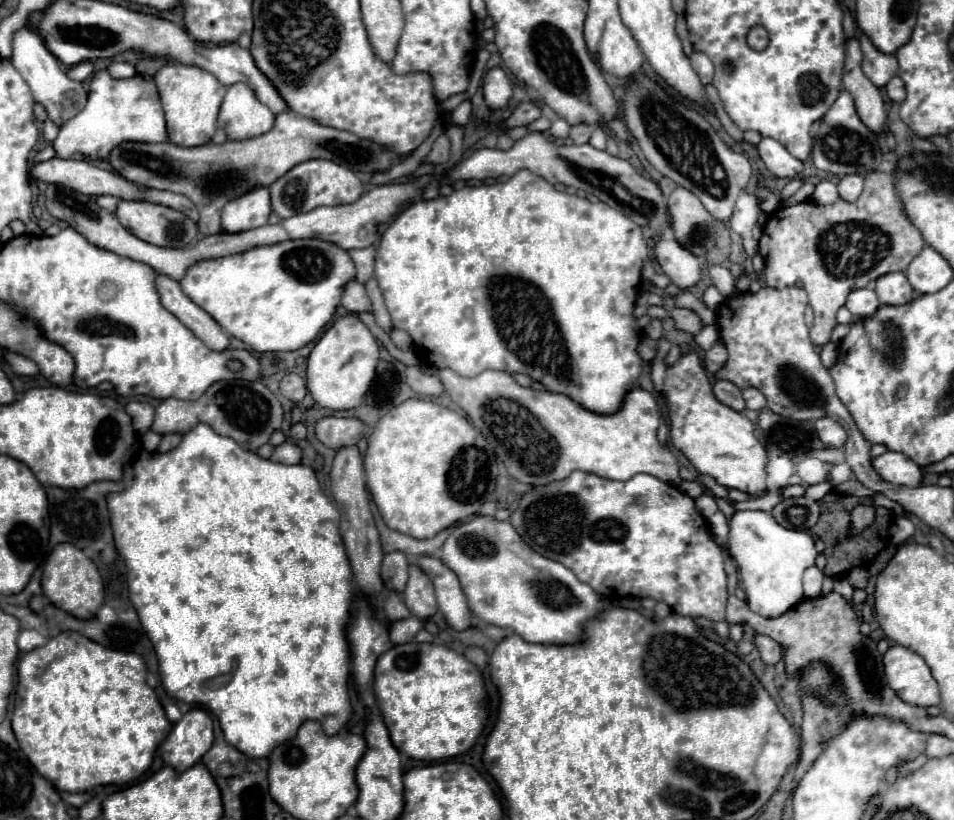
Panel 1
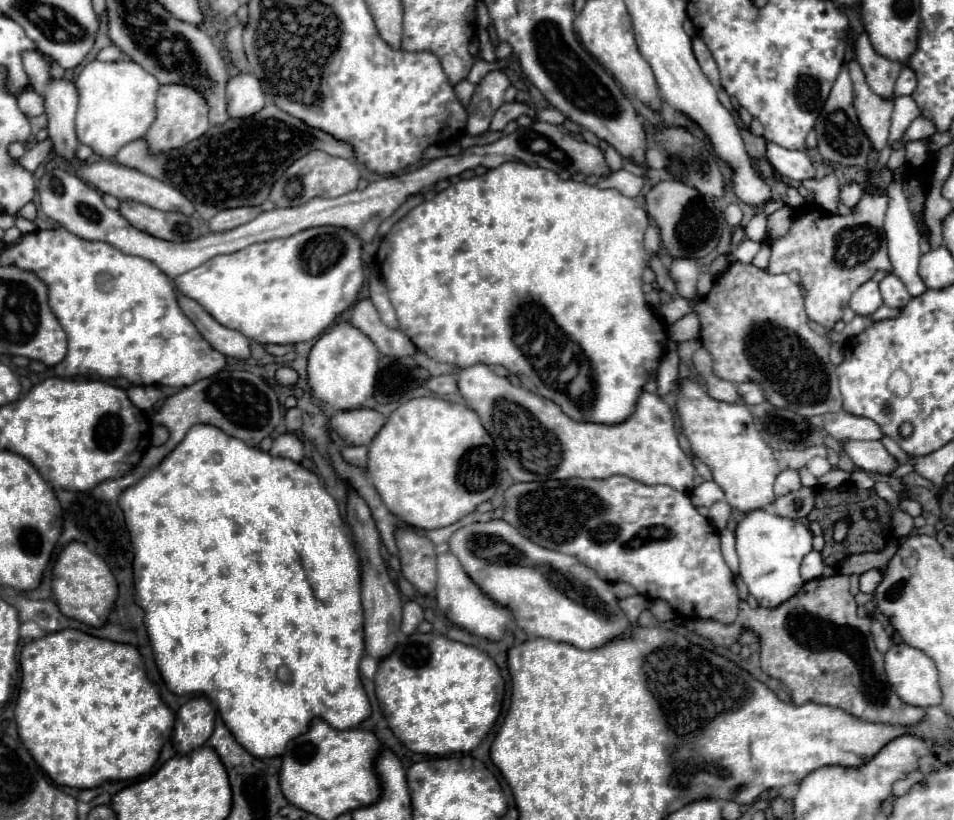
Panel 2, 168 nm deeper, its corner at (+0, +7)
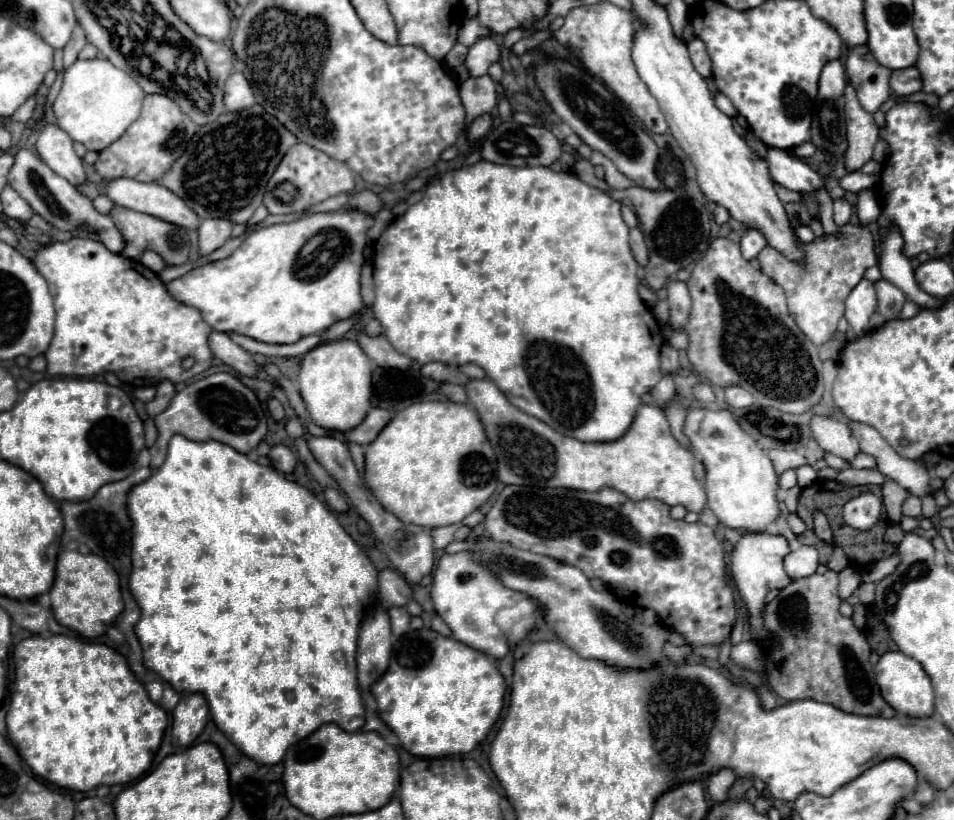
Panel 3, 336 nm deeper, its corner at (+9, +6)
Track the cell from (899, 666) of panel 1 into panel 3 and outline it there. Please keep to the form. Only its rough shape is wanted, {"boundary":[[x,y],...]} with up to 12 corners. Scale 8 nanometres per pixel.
{"boundary":[[888,651],[876,663],[886,703],[902,715],[934,715],[922,665]]}

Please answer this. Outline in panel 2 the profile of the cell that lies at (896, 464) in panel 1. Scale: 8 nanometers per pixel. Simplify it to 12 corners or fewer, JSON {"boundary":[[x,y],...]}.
{"boundary":[[877,440],[843,442],[855,466],[889,474],[897,462]]}

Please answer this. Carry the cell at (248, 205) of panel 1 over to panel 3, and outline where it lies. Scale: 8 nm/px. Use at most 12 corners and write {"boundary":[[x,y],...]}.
{"boundary":[[204,219],[198,229],[202,255],[222,247],[232,233],[228,219]]}

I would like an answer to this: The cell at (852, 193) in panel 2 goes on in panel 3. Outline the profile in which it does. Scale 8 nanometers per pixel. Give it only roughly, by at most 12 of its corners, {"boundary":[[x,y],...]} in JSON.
{"boundary":[[834,199],[836,225],[848,223],[852,205],[846,199]]}

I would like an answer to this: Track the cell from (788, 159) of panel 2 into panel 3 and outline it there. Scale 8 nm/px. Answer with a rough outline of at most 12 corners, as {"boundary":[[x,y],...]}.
{"boundary":[[770,147],[772,179],[786,189],[812,193],[822,177],[788,151]]}

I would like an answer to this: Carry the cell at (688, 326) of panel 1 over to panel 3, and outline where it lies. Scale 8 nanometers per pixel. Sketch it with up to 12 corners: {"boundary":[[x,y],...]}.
{"boundary":[[638,227],[630,231],[630,249],[636,261],[646,267],[648,247]]}

